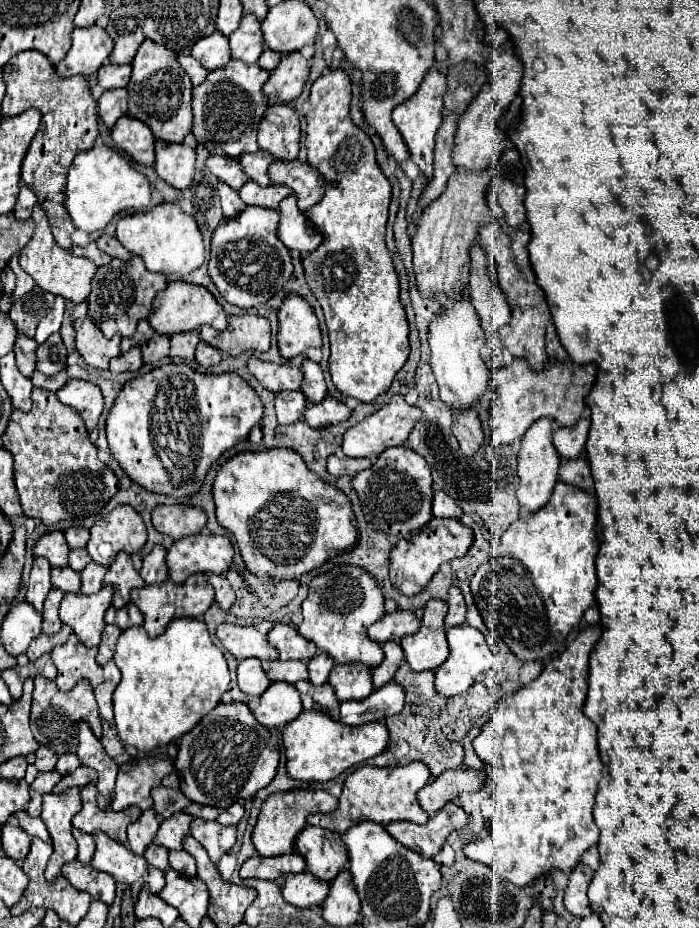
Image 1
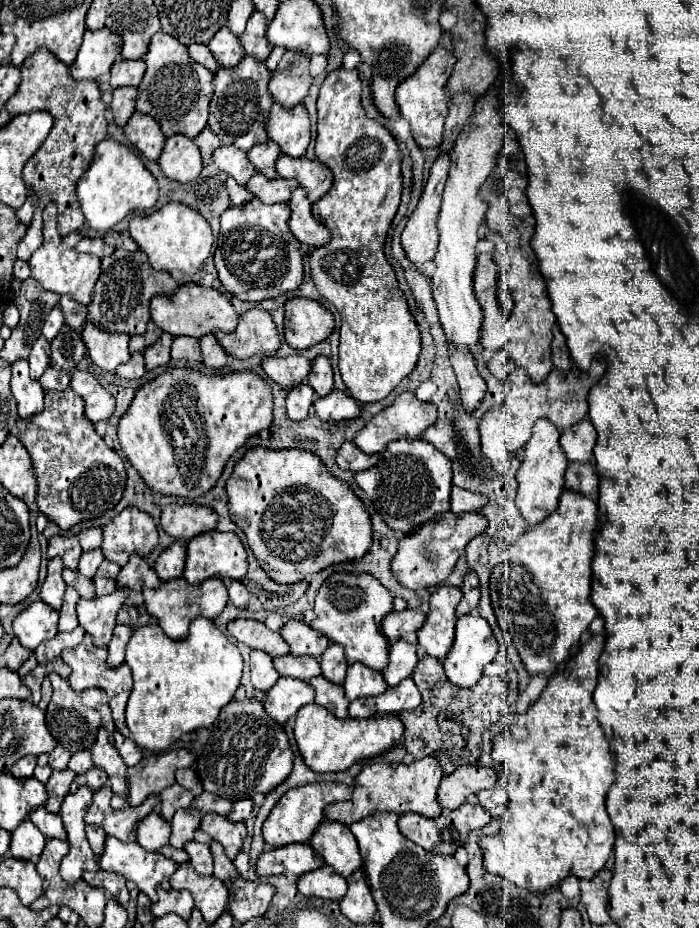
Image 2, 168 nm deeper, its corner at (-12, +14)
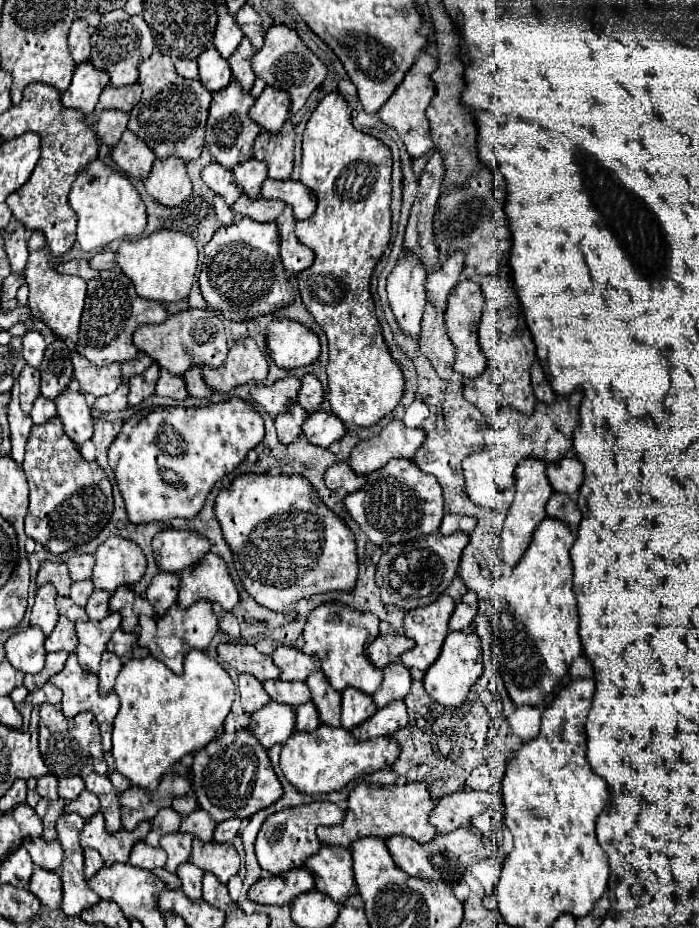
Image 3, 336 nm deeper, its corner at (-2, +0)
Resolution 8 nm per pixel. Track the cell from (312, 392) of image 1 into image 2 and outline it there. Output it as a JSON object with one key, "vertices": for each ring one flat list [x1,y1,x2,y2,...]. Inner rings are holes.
{"vertices":[[318,356,312,362,312,370,308,376,308,384,316,390,318,396,326,396,332,392,334,386,334,372,330,366,330,360,326,356]]}

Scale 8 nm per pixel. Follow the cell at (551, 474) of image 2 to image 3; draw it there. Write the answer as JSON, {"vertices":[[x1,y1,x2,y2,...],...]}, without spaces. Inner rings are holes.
{"vertices":[[534,458,522,460,516,468,516,498,508,510,508,516,504,522,504,532,502,532,502,542,498,544,500,558,502,558,504,566,508,566,508,568,514,568,518,564,518,560,524,556,526,548,530,546,536,526,546,518,544,506,546,506,548,498,552,496,552,486,544,472,546,472,546,464,542,460,534,460]]}

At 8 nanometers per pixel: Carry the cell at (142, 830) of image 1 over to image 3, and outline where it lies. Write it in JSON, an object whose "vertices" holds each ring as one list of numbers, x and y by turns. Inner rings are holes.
{"vertices":[[138,842,132,848,130,864,136,866,136,868,144,868,144,870,164,868,164,864,166,864,166,852,162,848,150,848,146,842]]}

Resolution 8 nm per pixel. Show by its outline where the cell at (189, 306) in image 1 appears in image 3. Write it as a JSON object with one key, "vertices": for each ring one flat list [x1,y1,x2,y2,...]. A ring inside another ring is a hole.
{"vertices":[[210,308,208,310,184,310,178,314,172,314,162,324,140,326,134,332,132,342,140,352,148,354,160,368,166,368,174,376,184,376,192,366,218,368,222,366,228,354,224,324,220,320,220,314]]}

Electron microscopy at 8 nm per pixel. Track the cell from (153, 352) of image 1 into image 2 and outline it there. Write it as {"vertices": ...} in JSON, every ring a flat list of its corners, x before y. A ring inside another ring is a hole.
{"vertices":[[164,332,156,344,150,344,144,350,144,358,146,358,146,368,148,370,170,362,170,346,172,346,172,340,174,340,174,336,168,336]]}

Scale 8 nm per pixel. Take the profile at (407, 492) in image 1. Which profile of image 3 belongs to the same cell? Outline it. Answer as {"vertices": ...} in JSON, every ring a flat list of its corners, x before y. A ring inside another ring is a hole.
{"vertices":[[390,460,384,468,372,472,362,490,344,498,344,506,354,522,358,522,360,530,370,538,370,542,380,548,388,548,392,544,400,544,434,532,440,532,442,536,454,532,472,534,476,528,476,518,456,514,444,516,444,498,438,480,418,470,418,466,410,460]]}

